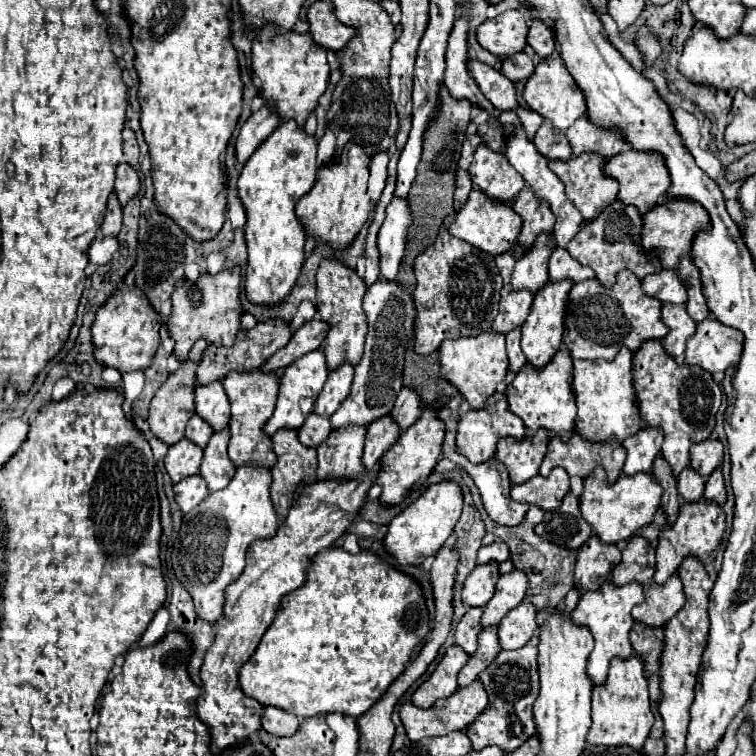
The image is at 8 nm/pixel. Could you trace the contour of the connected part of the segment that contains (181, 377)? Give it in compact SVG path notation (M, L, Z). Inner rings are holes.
M187 359L181 363L181 367L169 375L169 379L161 385L161 389L155 393L153 401L151 401L151 409L149 409L149 427L151 431L163 439L167 445L173 445L177 443L179 439L185 437L185 425L189 421L189 417L195 413L193 405L193 393L195 393L195 383L197 383L197 377L195 377L195 369L197 369L197 363L199 361L193 361L193 359Z

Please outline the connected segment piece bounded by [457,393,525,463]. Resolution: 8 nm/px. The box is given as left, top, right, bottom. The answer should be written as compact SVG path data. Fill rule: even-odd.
M495 393L493 395L493 403L489 403L489 407L485 407L485 409L471 409L459 419L457 449L459 449L459 453L467 455L469 461L481 463L481 461L487 461L489 457L493 457L497 439L499 437L507 437L507 435L523 439L525 437L525 425L515 413L509 413L509 403L505 401L505 393ZM491 405L495 405L495 409L491 409Z

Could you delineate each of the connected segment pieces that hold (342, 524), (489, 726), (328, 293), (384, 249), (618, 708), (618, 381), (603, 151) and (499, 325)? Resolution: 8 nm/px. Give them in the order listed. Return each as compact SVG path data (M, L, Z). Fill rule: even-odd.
M327 479L305 483L299 499L293 501L289 515L285 517L277 533L267 539L257 539L249 545L243 575L225 589L223 615L227 617L227 625L217 625L217 637L209 647L205 663L201 667L203 693L197 699L197 717L211 729L213 751L243 743L251 733L261 729L261 723L269 733L279 737L293 735L299 729L299 717L285 713L273 705L263 707L257 699L247 697L239 687L239 669L255 653L263 633L281 607L281 599L307 581L307 571L313 563L313 557L319 551L331 547L341 535L345 535L345 531L365 505L365 497L371 485L373 483L369 479Z
M531 637L527 645L513 651L499 651L495 661L479 675L483 687L489 695L489 705L485 711L467 727L467 735L473 749L479 751L487 745L497 745L503 751L515 751L529 737L537 733L533 721L533 703L539 697L539 669L537 669L537 637ZM519 719L519 723L517 723Z
M321 259L317 269L317 311L323 321L329 323L329 333L321 345L329 369L341 365L341 361L351 361L353 365L363 357L363 345L367 335L363 297L367 293L365 281L339 259Z
M393 197L393 201L387 205L387 215L377 237L381 253L381 277L393 279L397 275L399 263L405 253L405 237L409 235L411 223L413 215L409 213L407 199Z
M639 653L629 659L613 659L609 667L607 681L593 687L593 725L587 733L587 743L591 745L631 745L633 749L643 749L643 743L653 727L653 713L649 703L645 661Z
M621 349L611 363L575 359L573 391L577 401L575 431L591 443L601 443L607 441L609 437L617 437L619 441L625 441L625 437L637 433L645 425L639 413L637 391L633 385L633 353L629 349Z
M587 115L579 117L565 135L569 137L573 155L599 153L609 159L627 147L625 137L621 137L621 129L601 129L599 125L593 125Z
M529 289L509 291L499 305L499 315L493 321L493 329L499 333L509 333L513 327L521 325L529 315L533 303L533 293Z

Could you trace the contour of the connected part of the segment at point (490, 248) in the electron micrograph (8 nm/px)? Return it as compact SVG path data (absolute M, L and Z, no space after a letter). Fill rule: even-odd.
M475 187L471 191L467 203L457 213L455 223L449 227L449 233L457 239L463 239L463 241L471 243L471 245L477 245L485 253L501 255L515 245L515 241L521 233L521 217L517 217L517 213L513 213L513 209L509 205L491 199L481 189Z

